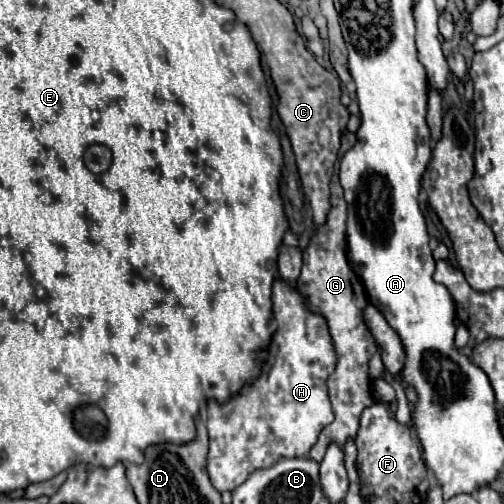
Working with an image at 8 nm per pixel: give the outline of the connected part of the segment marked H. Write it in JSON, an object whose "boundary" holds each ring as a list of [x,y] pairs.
{"boundary":[[[276,277],[274,281],[272,303],[274,303],[274,317],[278,319],[278,329],[274,331],[268,343],[268,357],[262,363],[260,375],[254,379],[254,383],[246,383],[226,403],[208,399],[208,421],[206,421],[210,435],[208,473],[212,485],[218,491],[234,491],[238,485],[242,485],[248,479],[252,471],[270,467],[282,457],[306,457],[310,447],[316,443],[318,433],[334,419],[334,413],[328,403],[326,379],[336,367],[336,353],[332,337],[328,333],[326,319],[310,311],[298,289],[288,285],[282,277]]]}

